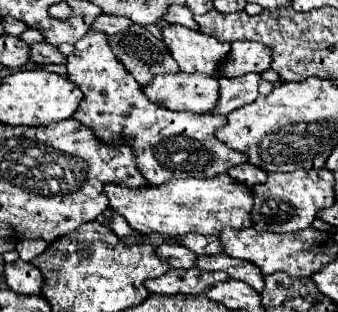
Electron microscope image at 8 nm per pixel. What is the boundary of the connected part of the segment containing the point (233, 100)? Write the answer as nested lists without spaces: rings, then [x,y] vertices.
[[[245,74],[241,78],[219,78],[217,114],[227,116],[231,110],[251,104],[257,98],[259,74]]]

